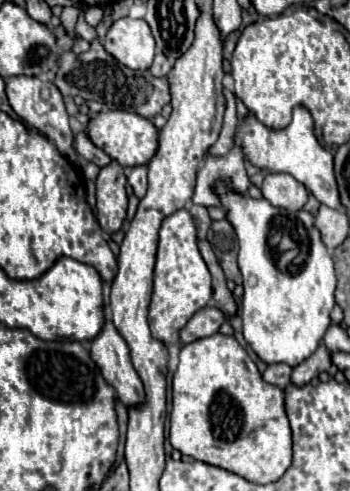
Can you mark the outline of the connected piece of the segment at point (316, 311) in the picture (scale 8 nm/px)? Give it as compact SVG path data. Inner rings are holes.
M226 179L214 183L214 193L240 243L238 267L244 277L240 315L244 339L264 363L288 363L296 367L316 351L324 331L330 327L330 311L334 307L334 261L320 239L314 215L304 209L276 209L264 197L252 199L250 195L240 195Z

